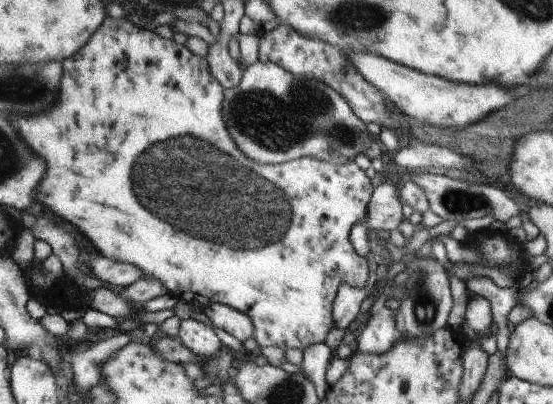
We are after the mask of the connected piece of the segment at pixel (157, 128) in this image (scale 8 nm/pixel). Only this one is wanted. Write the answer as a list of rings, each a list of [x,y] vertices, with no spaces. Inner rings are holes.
[[[107,18],[107,20],[101,24],[101,28],[93,34],[93,38],[91,38],[77,54],[73,54],[71,58],[67,58],[67,60],[63,62],[63,68],[65,68],[65,74],[63,74],[63,78],[61,78],[61,100],[57,102],[57,106],[53,106],[53,110],[47,110],[45,114],[39,114],[39,116],[19,116],[19,118],[17,118],[17,126],[19,126],[21,136],[23,136],[23,138],[27,140],[27,144],[29,144],[31,148],[35,148],[35,152],[41,154],[41,156],[45,158],[45,162],[47,162],[47,174],[45,174],[45,178],[43,178],[43,182],[41,182],[41,186],[39,186],[39,194],[37,194],[39,200],[41,200],[41,204],[45,204],[49,210],[57,212],[61,218],[71,220],[85,236],[89,236],[89,240],[97,246],[97,250],[99,250],[97,254],[99,254],[99,256],[111,258],[111,260],[115,258],[115,260],[119,260],[119,262],[137,266],[137,268],[141,270],[141,274],[143,274],[145,280],[155,279],[157,282],[161,282],[161,284],[164,284],[165,288],[169,290],[169,293],[177,299],[180,299],[181,301],[186,300],[186,302],[189,303],[191,302],[201,310],[208,309],[211,304],[224,304],[235,310],[239,310],[239,312],[243,312],[243,314],[247,314],[247,316],[251,318],[253,328],[255,328],[254,338],[260,348],[279,347],[286,351],[289,350],[289,348],[297,347],[297,350],[303,350],[303,348],[307,348],[307,346],[313,346],[313,344],[320,342],[324,343],[327,334],[329,334],[329,331],[334,326],[332,311],[333,300],[335,300],[339,285],[343,280],[341,275],[345,275],[344,280],[348,280],[351,283],[351,286],[355,286],[355,288],[367,284],[367,277],[369,276],[369,262],[367,262],[367,258],[359,256],[351,242],[351,229],[354,226],[357,226],[359,222],[365,220],[365,215],[367,215],[367,210],[374,190],[371,179],[367,177],[365,171],[361,170],[354,160],[337,163],[325,162],[317,160],[316,158],[300,158],[289,161],[288,163],[273,165],[258,163],[255,162],[255,160],[251,160],[249,156],[245,156],[245,154],[237,148],[235,140],[231,138],[231,134],[229,134],[229,130],[227,130],[227,126],[225,126],[225,118],[223,118],[223,112],[221,112],[221,110],[223,110],[223,86],[220,82],[217,82],[217,80],[213,78],[211,72],[209,72],[209,64],[207,64],[205,57],[197,56],[193,54],[191,50],[187,50],[180,38],[175,37],[170,40],[161,38],[159,34],[155,34],[153,28],[138,28],[135,24],[129,22],[129,20]],[[179,202],[183,202],[183,208],[177,208]]]

